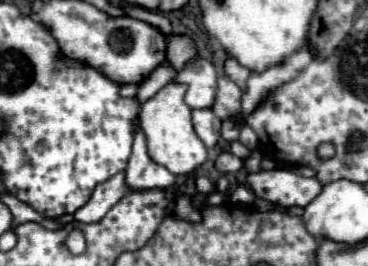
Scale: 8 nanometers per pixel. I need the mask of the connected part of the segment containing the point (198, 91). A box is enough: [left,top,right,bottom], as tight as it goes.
[174,56,218,108]

